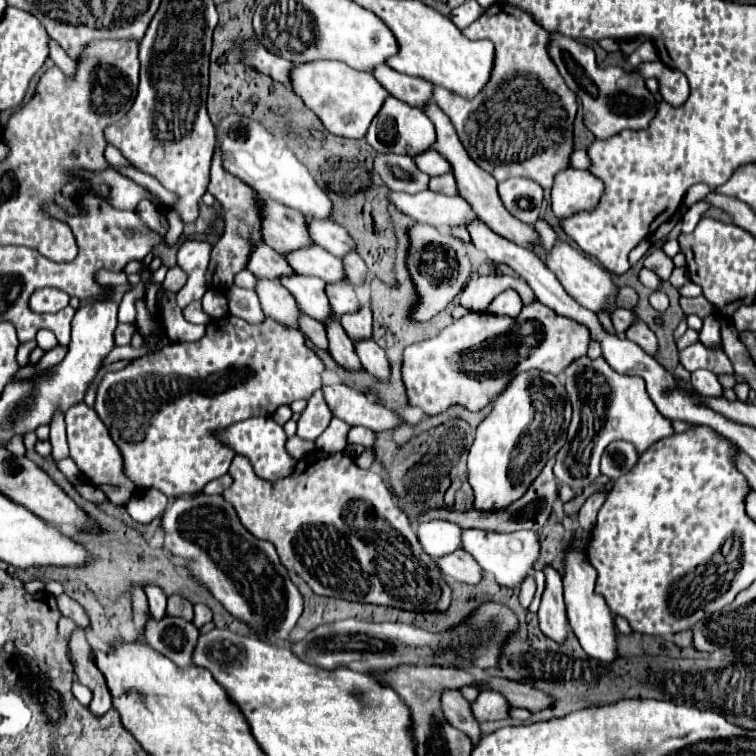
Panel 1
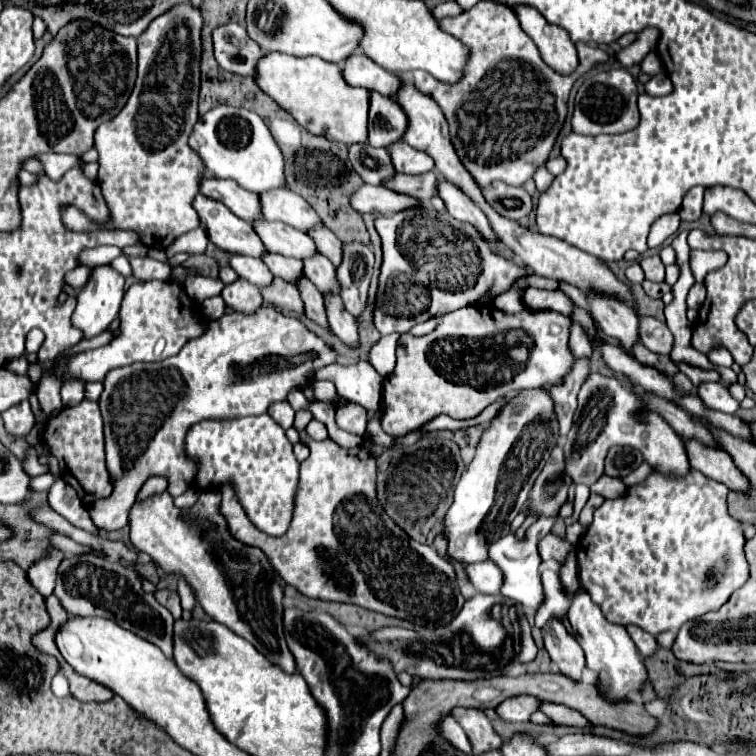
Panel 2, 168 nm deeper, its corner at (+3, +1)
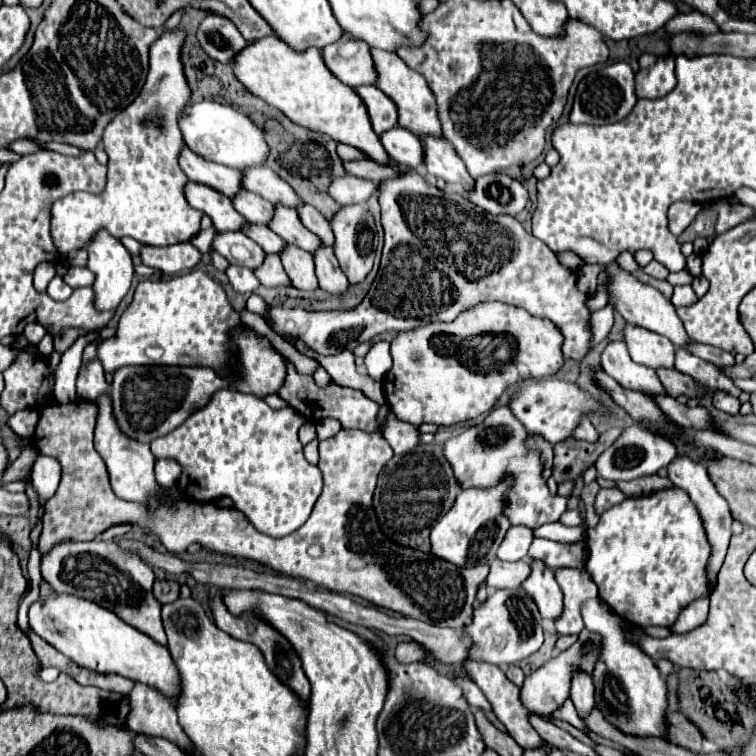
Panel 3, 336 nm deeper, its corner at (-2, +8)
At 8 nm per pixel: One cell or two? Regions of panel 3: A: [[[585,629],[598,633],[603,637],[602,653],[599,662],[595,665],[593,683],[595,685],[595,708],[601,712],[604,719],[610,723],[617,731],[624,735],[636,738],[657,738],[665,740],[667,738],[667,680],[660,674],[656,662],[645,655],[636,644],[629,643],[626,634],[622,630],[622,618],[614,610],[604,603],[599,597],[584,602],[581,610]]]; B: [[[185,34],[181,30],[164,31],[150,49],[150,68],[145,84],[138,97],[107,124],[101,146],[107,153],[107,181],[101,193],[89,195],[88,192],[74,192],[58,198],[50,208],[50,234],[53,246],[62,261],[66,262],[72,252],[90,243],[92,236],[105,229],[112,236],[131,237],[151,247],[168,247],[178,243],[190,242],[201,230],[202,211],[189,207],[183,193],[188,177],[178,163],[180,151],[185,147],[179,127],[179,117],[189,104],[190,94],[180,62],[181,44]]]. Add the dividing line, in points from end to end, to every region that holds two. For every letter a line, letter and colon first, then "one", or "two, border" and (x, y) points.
A: one
B: one

